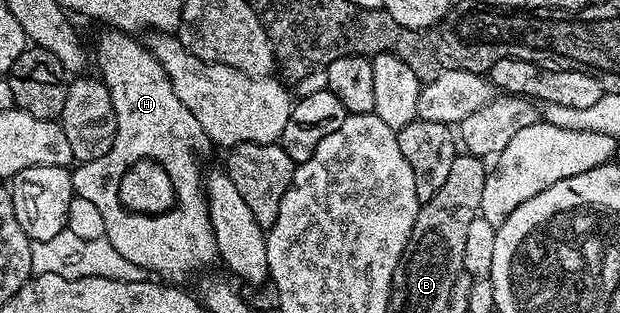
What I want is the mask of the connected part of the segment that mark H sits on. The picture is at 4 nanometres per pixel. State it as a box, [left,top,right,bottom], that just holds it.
[71,30,218,286]

